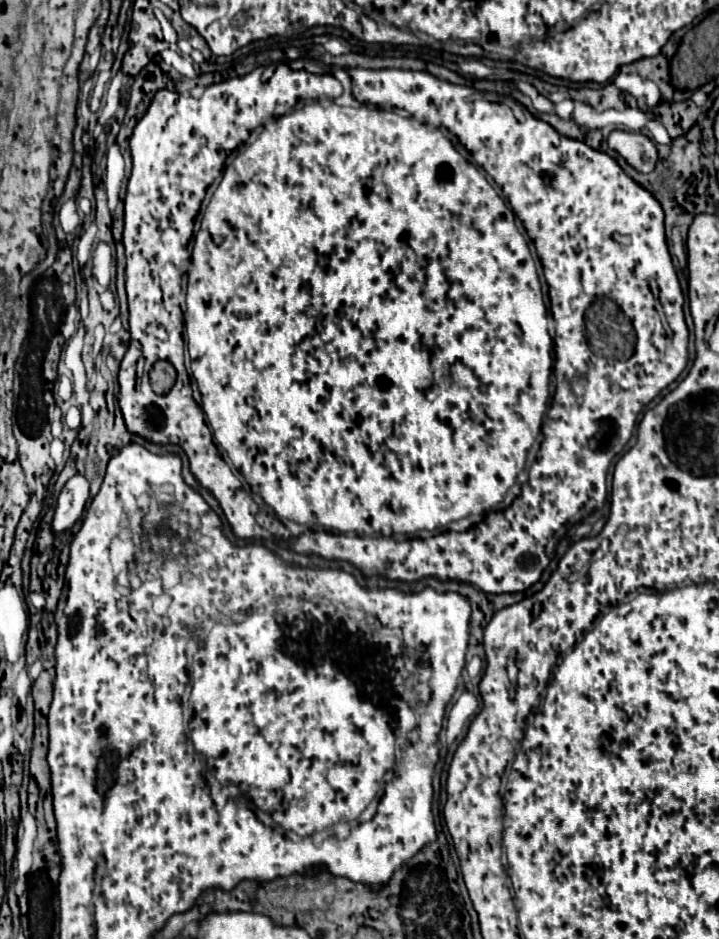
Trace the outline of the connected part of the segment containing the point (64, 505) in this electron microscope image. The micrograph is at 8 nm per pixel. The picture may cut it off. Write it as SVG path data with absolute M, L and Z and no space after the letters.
M73 476L57 498L55 516L51 522L53 534L71 530L75 522L81 518L87 500L89 500L89 480L85 476Z

